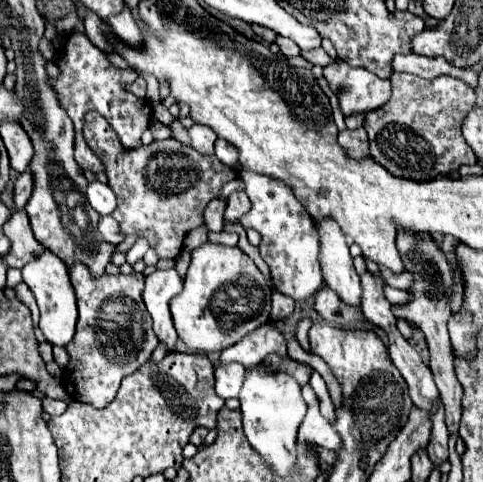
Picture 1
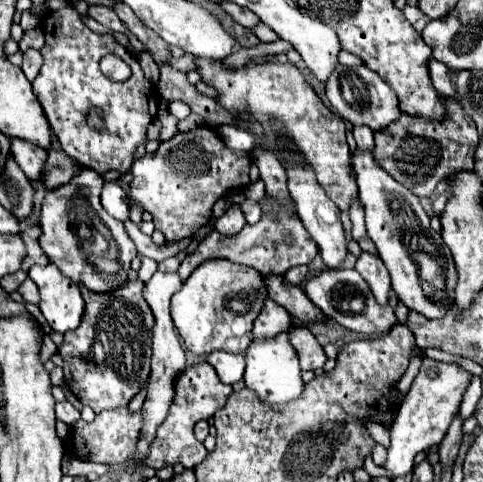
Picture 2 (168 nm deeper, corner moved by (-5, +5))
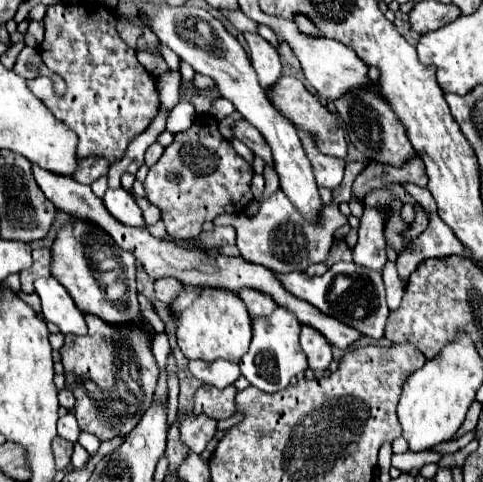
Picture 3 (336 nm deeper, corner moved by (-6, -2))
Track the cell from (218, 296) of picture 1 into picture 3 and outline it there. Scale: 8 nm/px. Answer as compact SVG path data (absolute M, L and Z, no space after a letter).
M207 287L177 321L177 343L187 359L215 361L227 359L237 363L251 343L251 319L245 303L227 289Z

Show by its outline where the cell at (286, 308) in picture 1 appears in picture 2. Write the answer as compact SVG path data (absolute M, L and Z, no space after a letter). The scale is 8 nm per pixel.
M296 266L296 268L290 268L290 270L282 276L282 280L284 280L286 284L298 286L298 284L304 280L304 272L308 272L308 266Z

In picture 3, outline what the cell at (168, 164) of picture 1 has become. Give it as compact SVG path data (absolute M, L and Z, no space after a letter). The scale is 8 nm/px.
M203 113L197 115L187 131L175 135L161 159L149 169L145 193L147 201L161 209L161 219L169 235L175 239L193 239L201 233L205 221L213 221L221 213L243 213L253 201L251 179L251 165L219 133L217 119Z

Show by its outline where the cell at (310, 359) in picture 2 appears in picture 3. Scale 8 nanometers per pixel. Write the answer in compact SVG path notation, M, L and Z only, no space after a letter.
M303 325L301 327L301 347L303 347L303 351L309 359L309 367L315 373L321 373L329 367L329 363L331 363L331 343L327 343L327 339L323 339L323 335L319 335L319 331Z

